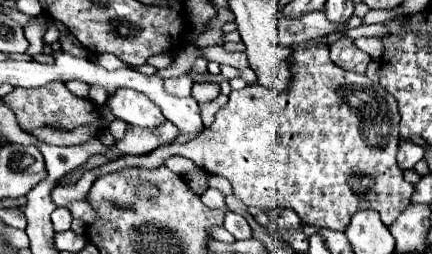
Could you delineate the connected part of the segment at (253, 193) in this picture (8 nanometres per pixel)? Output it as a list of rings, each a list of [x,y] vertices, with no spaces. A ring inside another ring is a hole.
[[[318,45],[318,49],[320,49],[320,51],[304,51],[304,49],[298,49],[298,51],[294,53],[294,83],[292,83],[292,89],[290,89],[288,93],[276,95],[276,93],[272,93],[270,89],[264,89],[264,87],[258,87],[258,85],[246,85],[246,87],[240,89],[240,91],[232,91],[232,93],[230,93],[230,101],[216,113],[214,123],[212,123],[208,129],[204,129],[200,137],[196,137],[196,139],[192,139],[192,141],[188,141],[188,143],[182,143],[182,145],[172,143],[172,145],[154,149],[152,153],[142,155],[142,157],[120,157],[120,159],[110,161],[110,163],[106,163],[106,165],[102,165],[102,167],[90,169],[82,175],[80,181],[78,181],[76,185],[56,186],[51,193],[53,202],[57,207],[66,207],[70,201],[84,200],[93,182],[96,181],[98,177],[108,175],[108,173],[116,173],[120,167],[124,167],[124,169],[128,169],[128,167],[156,169],[156,167],[162,167],[170,155],[182,155],[182,157],[192,159],[192,161],[194,161],[200,169],[204,169],[206,173],[226,177],[226,179],[232,183],[232,187],[234,187],[234,195],[236,195],[242,203],[246,203],[248,207],[260,207],[260,209],[284,207],[284,209],[294,209],[294,211],[302,217],[304,223],[314,225],[314,227],[318,227],[318,229],[320,229],[320,227],[328,227],[328,229],[334,229],[334,231],[344,231],[346,225],[348,225],[348,221],[350,221],[350,217],[352,217],[356,211],[374,209],[374,211],[380,213],[380,217],[382,217],[382,221],[384,221],[386,225],[392,225],[392,221],[408,207],[410,197],[412,197],[412,193],[414,193],[414,185],[408,183],[408,181],[404,181],[404,171],[402,171],[400,165],[396,163],[396,149],[398,149],[398,143],[400,143],[400,139],[398,139],[400,115],[398,115],[396,99],[394,99],[392,95],[388,95],[388,93],[384,91],[384,87],[380,87],[378,83],[370,81],[366,75],[358,75],[358,73],[344,71],[344,69],[336,67],[336,63],[332,63],[330,57],[328,57],[328,47],[326,47],[326,45]],[[358,185],[362,185],[362,187],[366,185],[366,189],[364,189],[364,191],[358,191],[358,189],[356,189]]]

